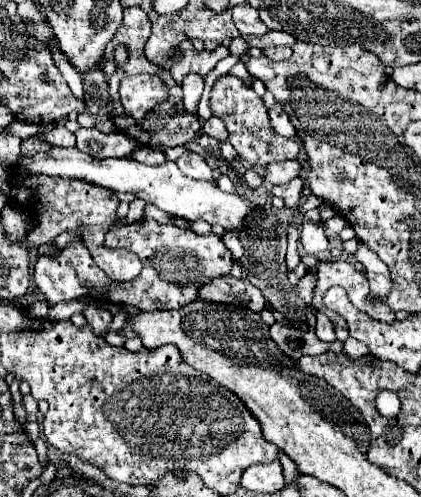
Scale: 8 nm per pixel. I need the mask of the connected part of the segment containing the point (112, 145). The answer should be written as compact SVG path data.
M80 128L76 132L76 148L80 152L100 156L100 158L108 158L108 156L126 158L138 146L142 144L138 144L136 140L132 140L122 132L102 134L100 130L94 130L94 128Z

